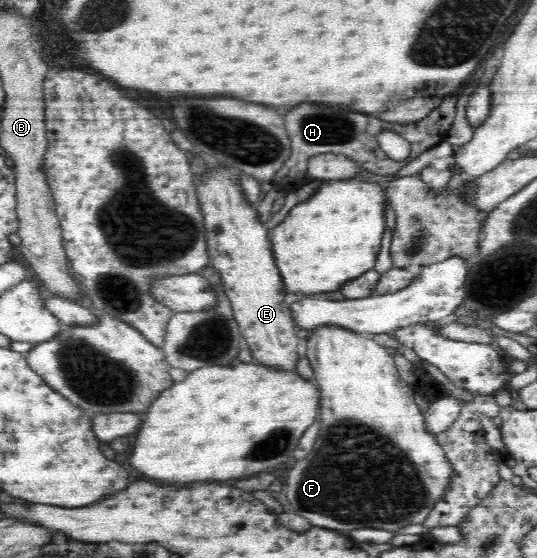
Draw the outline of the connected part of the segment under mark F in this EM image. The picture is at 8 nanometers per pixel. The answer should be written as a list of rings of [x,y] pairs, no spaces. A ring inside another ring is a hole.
[[[320,326],[313,330],[313,334],[306,340],[306,350],[304,352],[308,363],[313,370],[314,384],[320,391],[319,418],[321,422],[320,434],[313,449],[308,456],[292,460],[290,464],[290,474],[286,480],[286,500],[292,506],[292,512],[304,516],[306,520],[314,522],[314,526],[322,526],[328,530],[338,531],[339,533],[348,534],[351,530],[358,528],[379,528],[394,532],[410,524],[423,524],[428,518],[428,514],[436,502],[440,502],[448,490],[450,476],[452,476],[452,463],[448,461],[444,449],[436,441],[436,436],[426,431],[424,427],[423,411],[418,408],[414,401],[414,390],[402,380],[398,375],[398,370],[394,364],[393,352],[386,347],[378,345],[372,340],[371,336],[350,332],[339,326]]]

